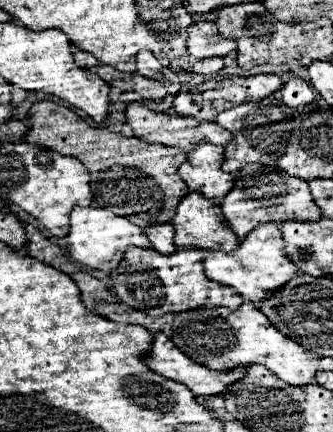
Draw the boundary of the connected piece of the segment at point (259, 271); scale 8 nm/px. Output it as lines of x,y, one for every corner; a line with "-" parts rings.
262,223
254,227
254,231
250,231
250,235
246,235
240,241
240,247
230,253
206,251
206,255
208,255
204,259
206,277
222,285
234,287
244,299
252,299
252,301
270,297
272,291
282,287
286,281
290,281
298,273
296,265
288,259
284,251
280,227
276,223

